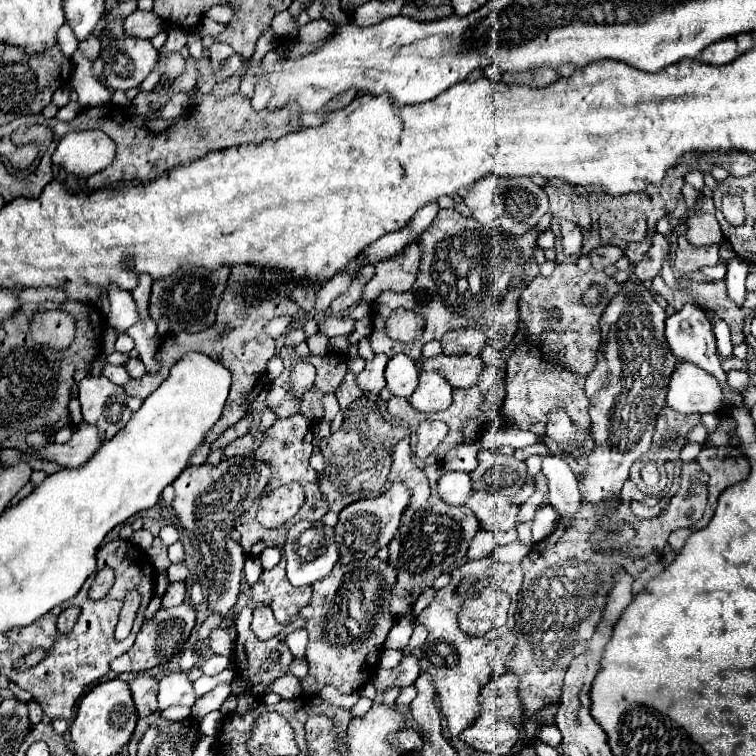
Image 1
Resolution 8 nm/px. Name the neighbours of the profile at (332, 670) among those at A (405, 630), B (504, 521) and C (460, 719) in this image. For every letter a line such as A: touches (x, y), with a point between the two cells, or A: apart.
A: touches (388, 632)
B: apart
C: apart

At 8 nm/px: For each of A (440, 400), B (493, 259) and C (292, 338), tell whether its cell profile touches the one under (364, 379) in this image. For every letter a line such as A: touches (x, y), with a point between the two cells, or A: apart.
A: apart
B: touches (383, 353)
C: apart

